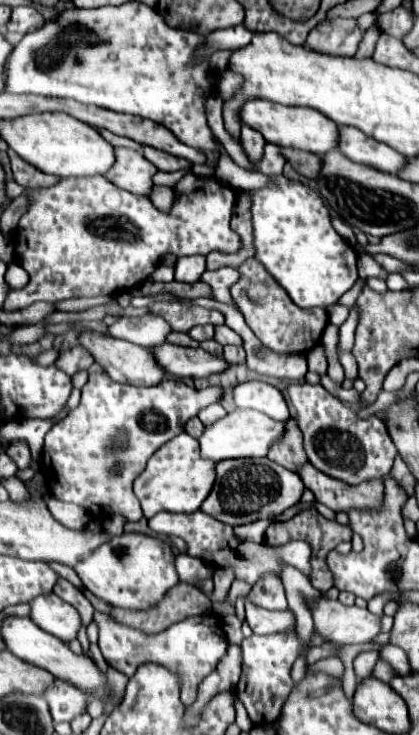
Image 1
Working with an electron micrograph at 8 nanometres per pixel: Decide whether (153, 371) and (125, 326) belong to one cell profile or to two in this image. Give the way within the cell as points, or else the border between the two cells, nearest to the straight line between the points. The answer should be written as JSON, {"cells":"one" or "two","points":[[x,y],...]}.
{"cells":"two","points":[[105,334],[116,339],[130,341],[130,343],[135,343],[136,345],[142,345],[142,347],[147,347],[148,349],[153,350]]}

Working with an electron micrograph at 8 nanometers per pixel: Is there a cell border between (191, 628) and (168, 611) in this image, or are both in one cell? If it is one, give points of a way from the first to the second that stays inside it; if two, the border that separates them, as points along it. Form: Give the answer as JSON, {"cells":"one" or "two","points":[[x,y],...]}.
{"cells":"two","points":[[155,636],[169,629],[170,625],[186,620],[186,617],[206,616],[213,612]]}

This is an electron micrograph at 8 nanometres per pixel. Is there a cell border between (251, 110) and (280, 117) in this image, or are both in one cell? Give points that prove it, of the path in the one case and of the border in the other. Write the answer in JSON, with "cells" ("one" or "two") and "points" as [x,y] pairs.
{"cells":"one","points":[[261,119]]}

